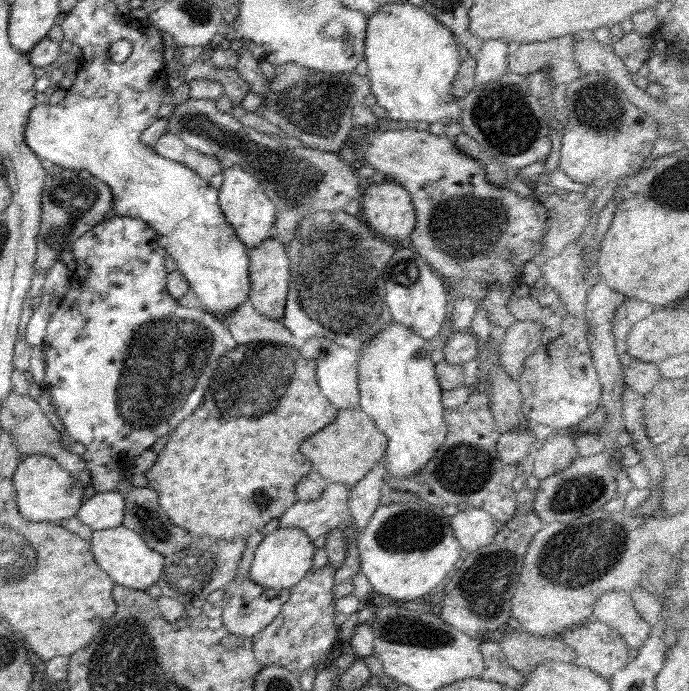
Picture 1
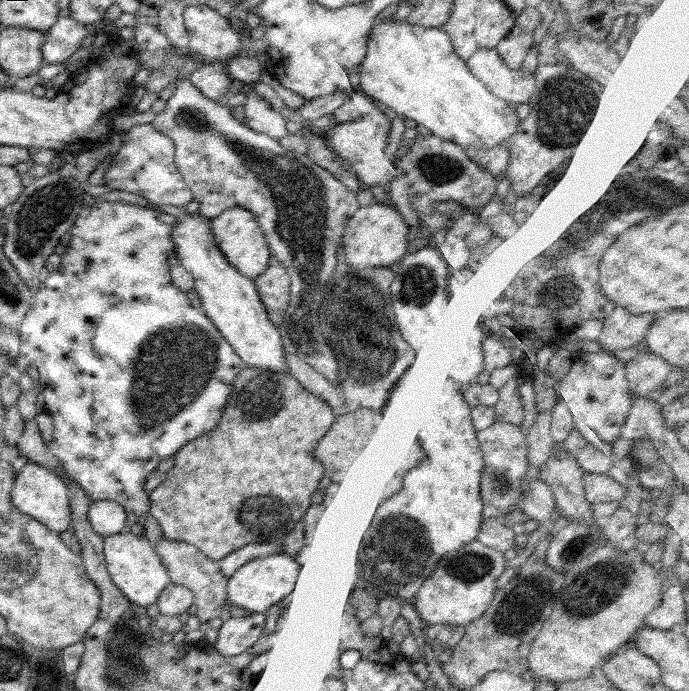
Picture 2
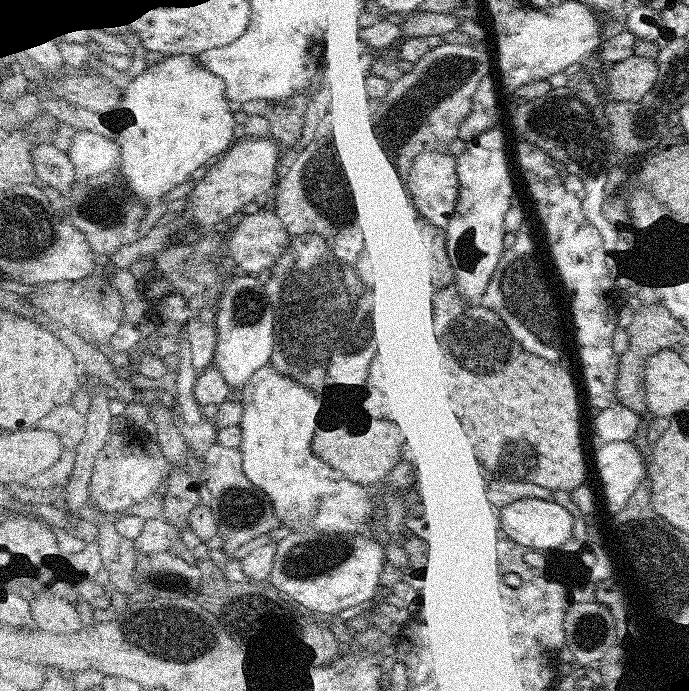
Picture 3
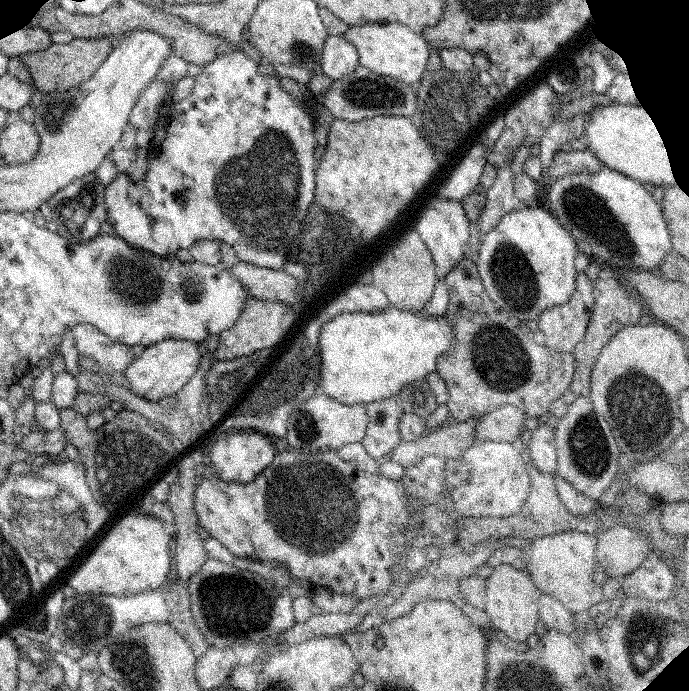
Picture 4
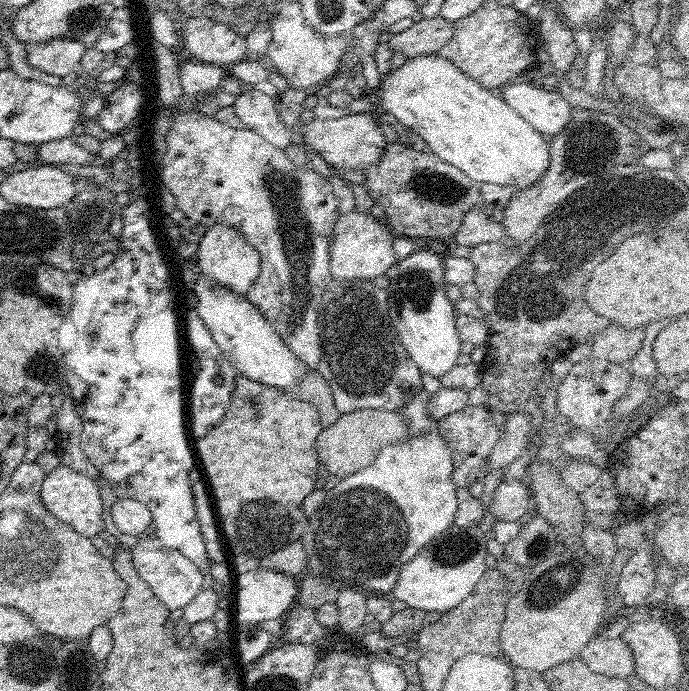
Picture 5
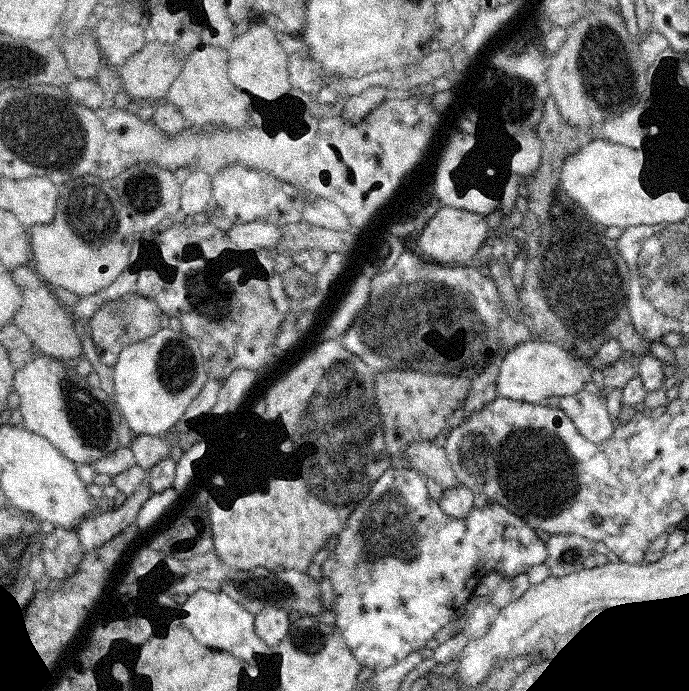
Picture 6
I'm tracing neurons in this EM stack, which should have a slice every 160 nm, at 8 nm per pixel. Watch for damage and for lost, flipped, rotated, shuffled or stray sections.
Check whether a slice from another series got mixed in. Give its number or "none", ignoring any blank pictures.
none

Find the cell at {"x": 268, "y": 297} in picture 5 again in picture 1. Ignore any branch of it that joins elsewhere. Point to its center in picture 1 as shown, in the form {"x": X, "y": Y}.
{"x": 269, "y": 262}

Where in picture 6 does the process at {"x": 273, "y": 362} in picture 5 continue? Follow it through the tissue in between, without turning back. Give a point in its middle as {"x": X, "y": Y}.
{"x": 656, "y": 472}

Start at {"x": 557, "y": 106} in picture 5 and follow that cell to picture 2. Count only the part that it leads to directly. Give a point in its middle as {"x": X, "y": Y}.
{"x": 513, "y": 86}

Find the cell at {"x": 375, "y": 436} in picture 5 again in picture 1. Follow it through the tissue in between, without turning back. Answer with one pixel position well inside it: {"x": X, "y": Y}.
{"x": 351, "y": 446}

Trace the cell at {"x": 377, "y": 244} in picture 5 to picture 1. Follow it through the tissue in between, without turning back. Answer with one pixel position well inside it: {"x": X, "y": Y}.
{"x": 388, "y": 208}

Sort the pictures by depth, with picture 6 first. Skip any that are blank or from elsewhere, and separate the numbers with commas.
6, 4, 1, 3, 2, 5

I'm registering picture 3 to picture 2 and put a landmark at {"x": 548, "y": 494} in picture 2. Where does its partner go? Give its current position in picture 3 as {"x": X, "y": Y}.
{"x": 193, "y": 534}

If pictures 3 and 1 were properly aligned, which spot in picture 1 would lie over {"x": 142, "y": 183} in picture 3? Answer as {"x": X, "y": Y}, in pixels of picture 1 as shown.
{"x": 472, "y": 125}

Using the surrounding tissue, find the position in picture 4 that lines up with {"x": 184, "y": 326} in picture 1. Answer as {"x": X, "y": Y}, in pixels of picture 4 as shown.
{"x": 251, "y": 244}

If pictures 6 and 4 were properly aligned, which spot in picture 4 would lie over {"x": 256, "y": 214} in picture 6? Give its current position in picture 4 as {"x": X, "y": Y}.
{"x": 474, "y": 451}

